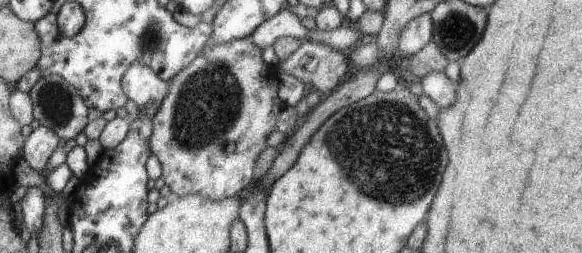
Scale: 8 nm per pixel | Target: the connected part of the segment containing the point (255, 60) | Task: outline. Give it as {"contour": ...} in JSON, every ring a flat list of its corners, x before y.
{"contour":[[243,37,215,46,204,46,199,54,167,81,167,94,159,110,151,117,152,133,149,150,161,167,161,177,169,187,171,197,201,194,209,200,223,200,242,195,255,180,253,166,260,160,265,138,276,129,275,120,284,102,278,97,277,68,261,59,261,50]]}

